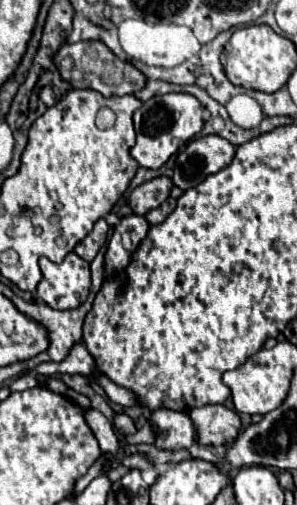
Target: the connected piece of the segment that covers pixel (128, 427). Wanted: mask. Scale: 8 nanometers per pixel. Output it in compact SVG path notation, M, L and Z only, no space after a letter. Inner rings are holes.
M117 414L117 416L115 416L115 426L117 426L125 436L135 432L135 426L133 426L131 418L129 418L129 416L125 416L125 414Z

